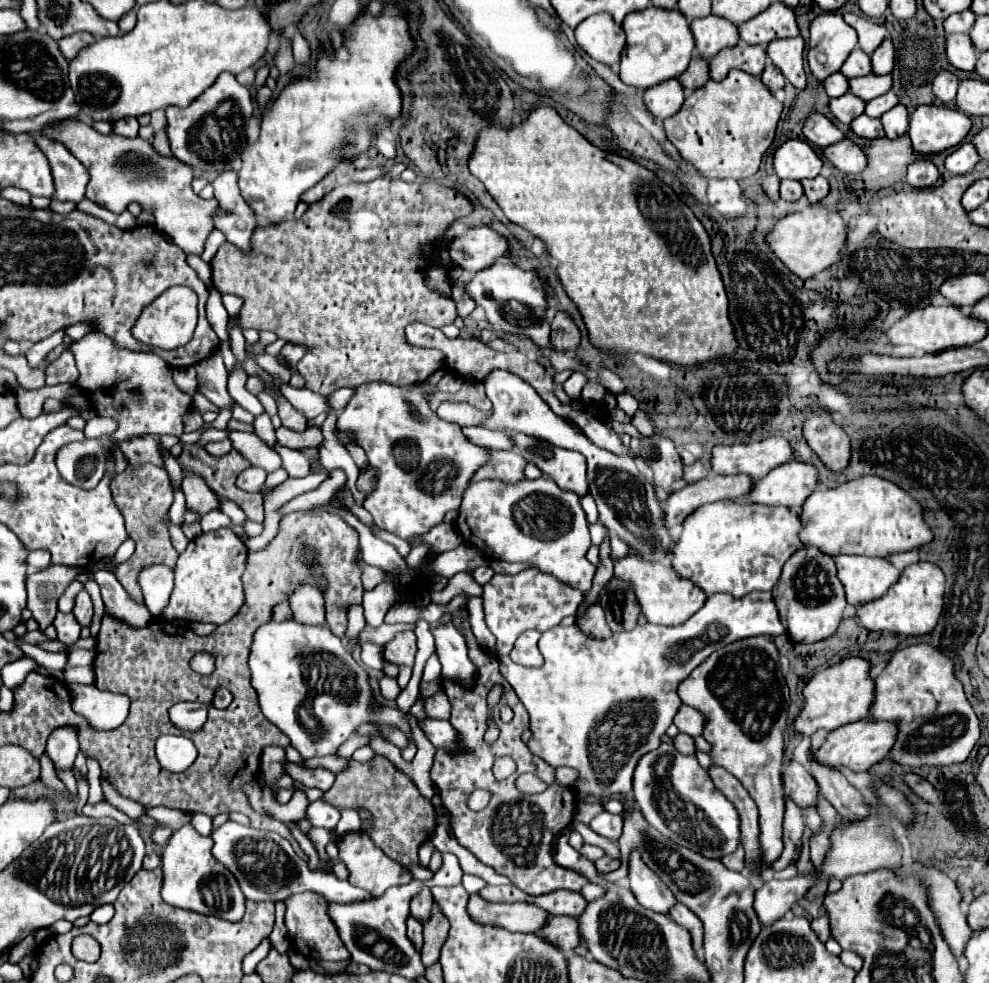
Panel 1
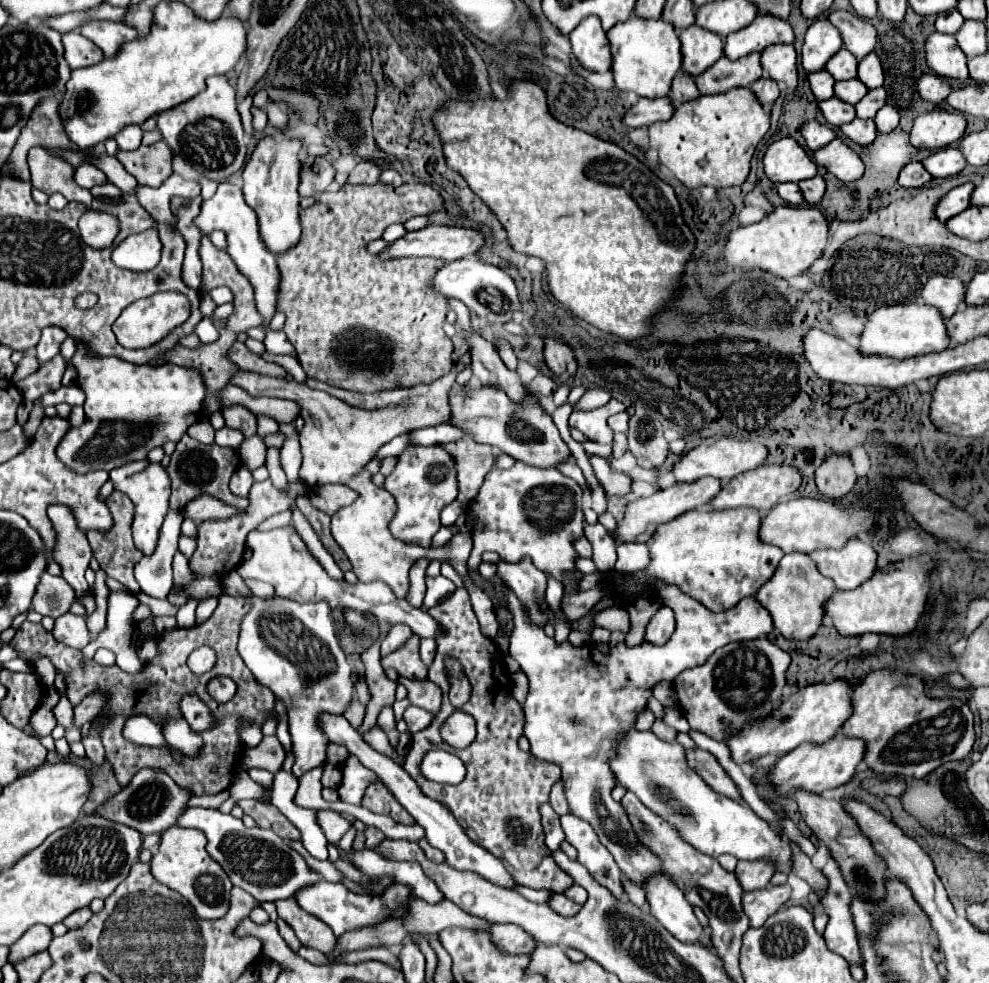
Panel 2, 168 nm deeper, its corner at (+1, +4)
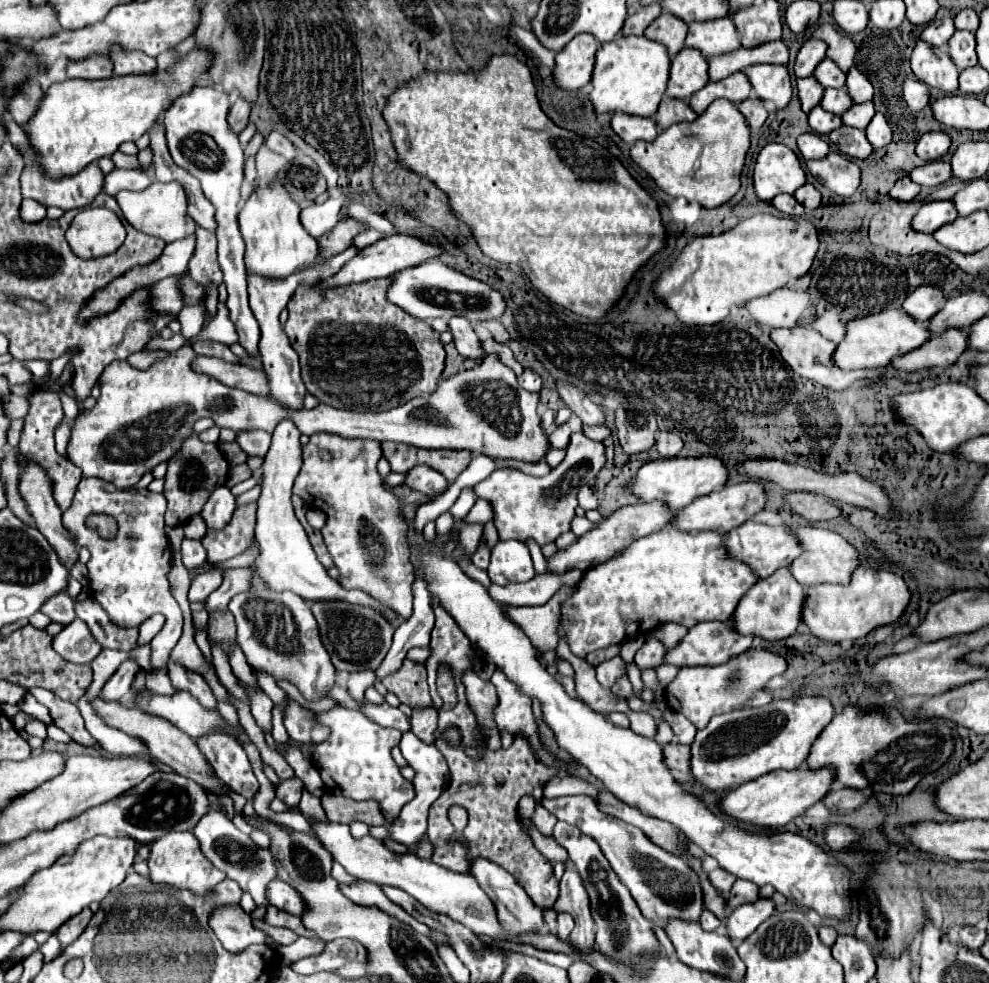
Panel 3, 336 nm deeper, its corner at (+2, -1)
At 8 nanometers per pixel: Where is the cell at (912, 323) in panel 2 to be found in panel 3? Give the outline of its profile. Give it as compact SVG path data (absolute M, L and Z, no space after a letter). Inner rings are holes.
M902 309L880 311L874 315L866 315L854 319L846 327L846 337L838 345L834 353L834 361L840 369L872 369L872 367L886 367L894 357L906 355L920 345L924 345L932 333L924 323L918 323L914 317L904 313Z

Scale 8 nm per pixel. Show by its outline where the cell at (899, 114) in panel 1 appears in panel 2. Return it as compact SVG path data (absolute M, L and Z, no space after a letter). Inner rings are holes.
M885 104L885 106L877 112L877 116L873 118L873 122L875 122L879 134L889 134L889 132L893 132L893 130L897 128L897 124L899 124L899 110L893 108L891 104Z

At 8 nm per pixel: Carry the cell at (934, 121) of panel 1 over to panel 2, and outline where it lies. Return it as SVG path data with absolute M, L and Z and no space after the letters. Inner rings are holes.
M933 110L929 114L917 116L911 130L911 144L919 150L941 150L963 138L965 118L957 112Z

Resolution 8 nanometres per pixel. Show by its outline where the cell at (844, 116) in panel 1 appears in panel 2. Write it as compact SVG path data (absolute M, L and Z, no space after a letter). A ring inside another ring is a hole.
M829 98L829 100L823 100L819 102L819 110L823 112L825 120L831 124L831 126L841 126L845 122L851 122L855 118L855 106L847 104L847 102L841 102L839 98Z

